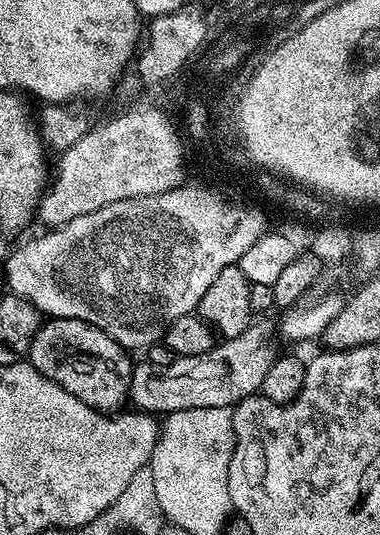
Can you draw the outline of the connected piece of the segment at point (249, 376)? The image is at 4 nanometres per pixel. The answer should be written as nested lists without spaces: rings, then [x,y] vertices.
[[[252,323],[236,337],[220,340],[205,355],[196,357],[176,357],[169,367],[157,367],[149,360],[140,360],[131,370],[131,392],[129,401],[136,410],[152,415],[168,415],[173,412],[185,411],[191,408],[223,407],[232,408],[247,397],[254,397],[265,383],[265,375],[271,364],[275,362],[277,353],[267,346],[267,329],[259,323]]]

